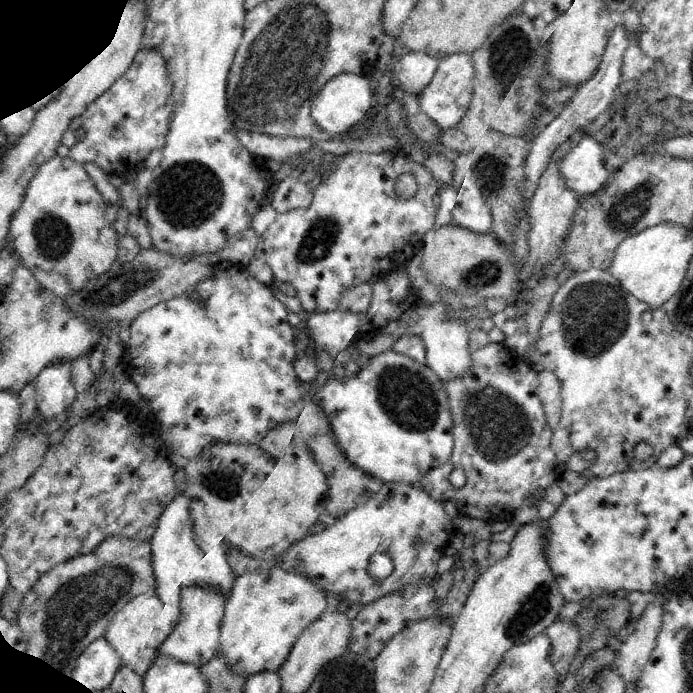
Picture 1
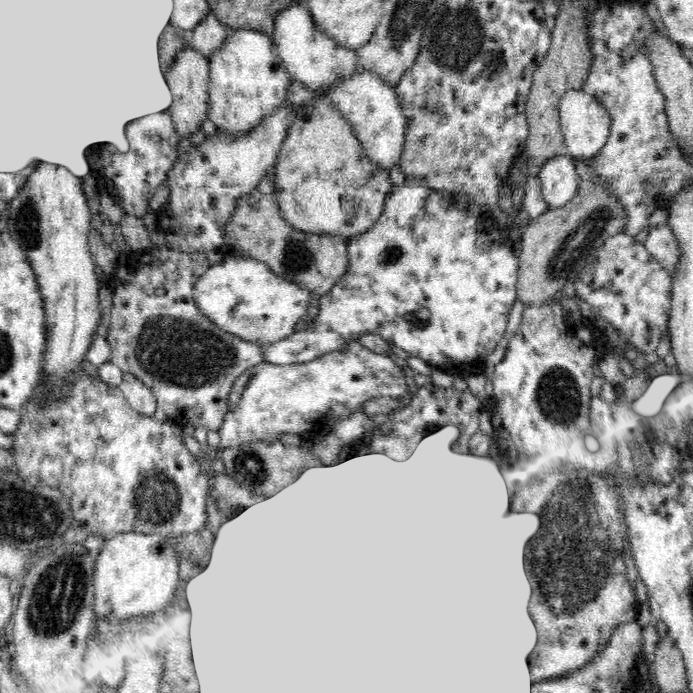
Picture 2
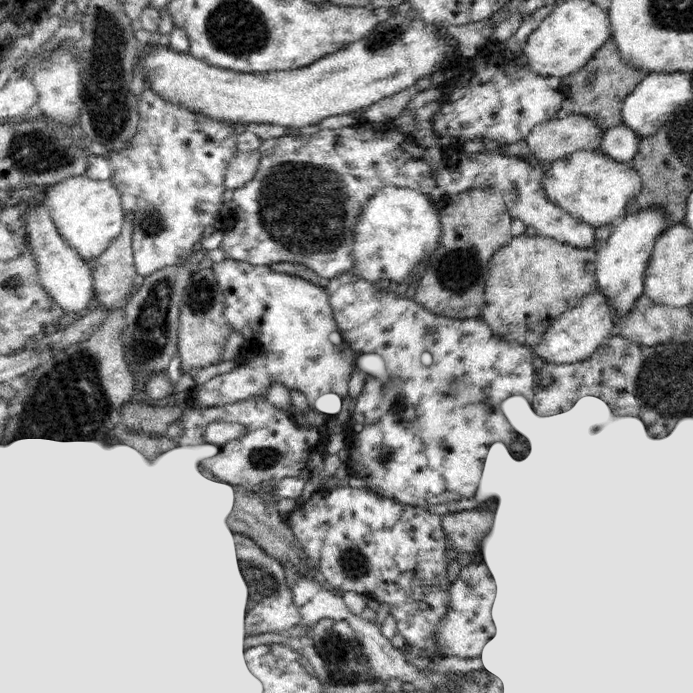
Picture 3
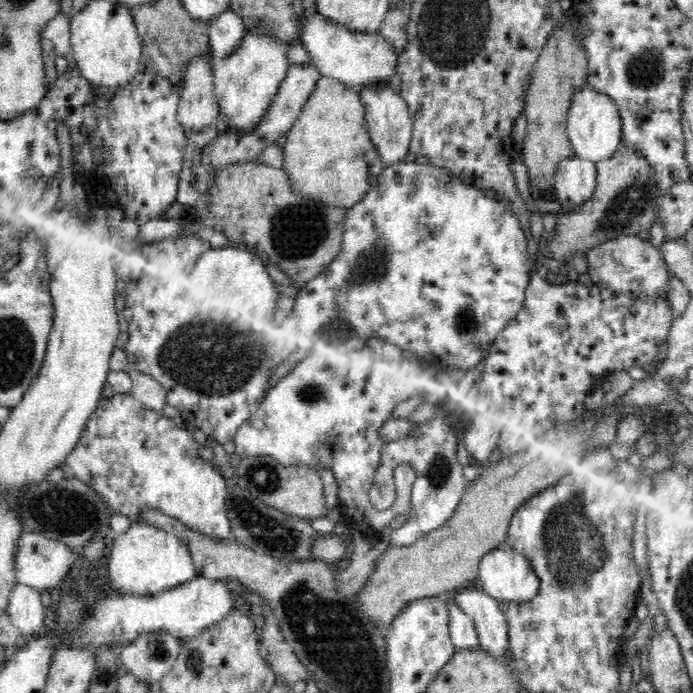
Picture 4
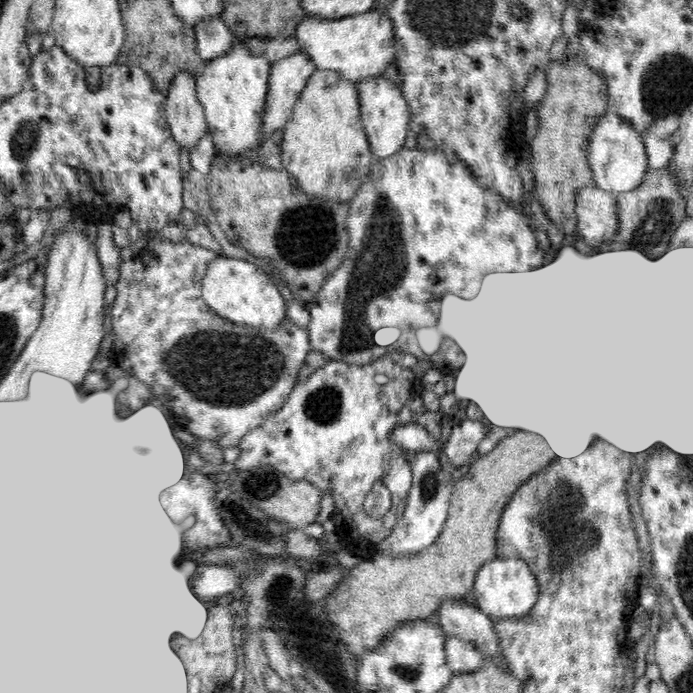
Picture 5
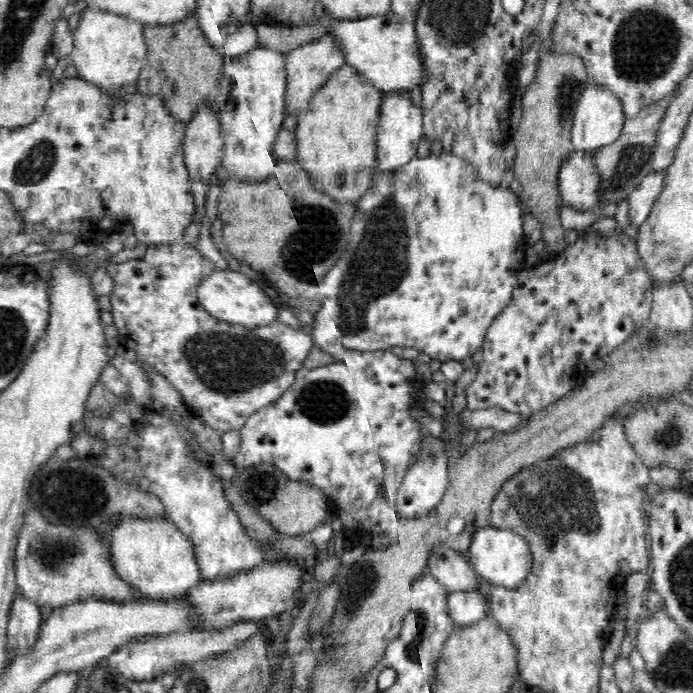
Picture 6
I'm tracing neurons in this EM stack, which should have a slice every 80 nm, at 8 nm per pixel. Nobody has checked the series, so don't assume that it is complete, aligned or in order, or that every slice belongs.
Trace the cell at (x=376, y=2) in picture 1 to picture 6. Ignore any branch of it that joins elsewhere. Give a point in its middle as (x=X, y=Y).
(x=582, y=514)

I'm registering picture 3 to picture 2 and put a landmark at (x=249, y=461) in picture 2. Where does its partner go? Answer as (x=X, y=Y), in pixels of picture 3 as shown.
(x=207, y=297)

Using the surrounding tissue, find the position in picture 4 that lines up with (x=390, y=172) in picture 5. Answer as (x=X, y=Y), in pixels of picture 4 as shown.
(x=390, y=181)

